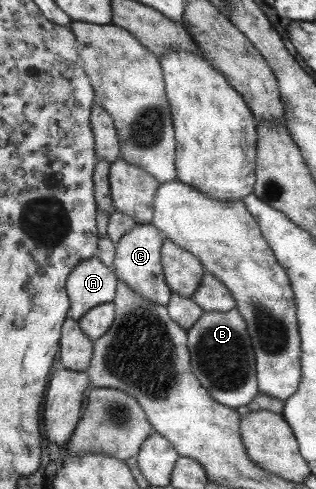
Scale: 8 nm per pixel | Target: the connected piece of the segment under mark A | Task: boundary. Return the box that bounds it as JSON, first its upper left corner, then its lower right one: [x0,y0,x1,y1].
[68,257,118,321]

